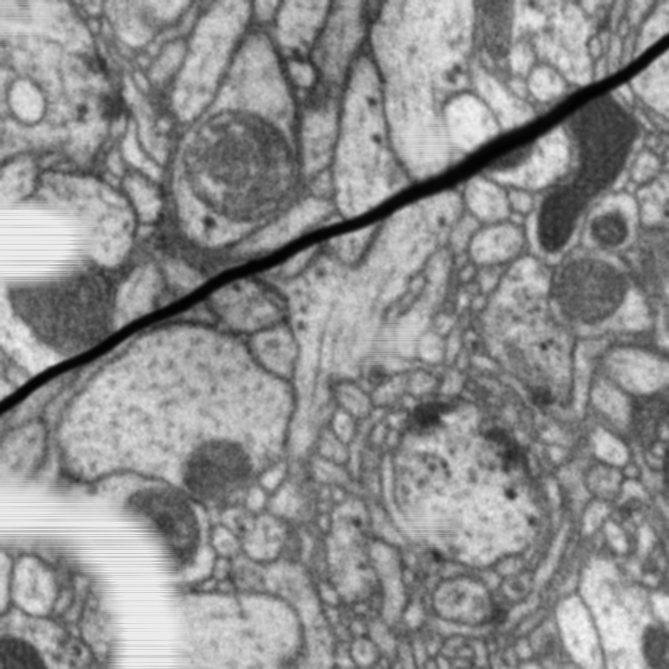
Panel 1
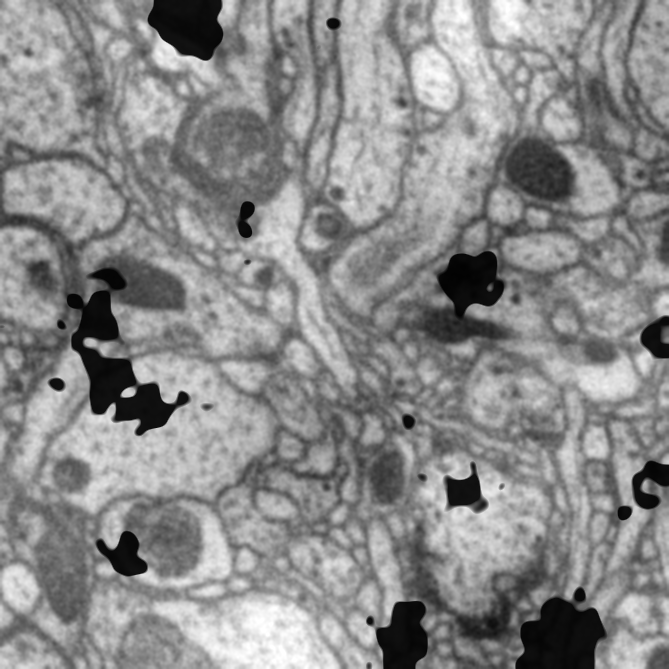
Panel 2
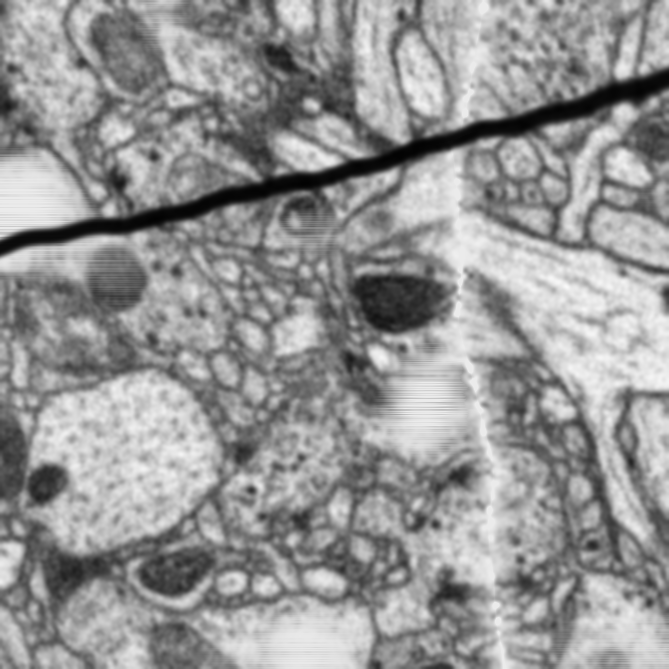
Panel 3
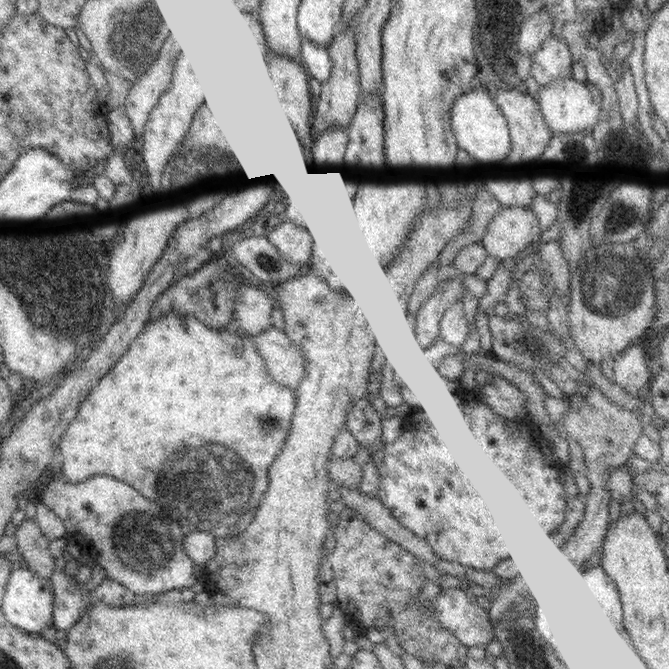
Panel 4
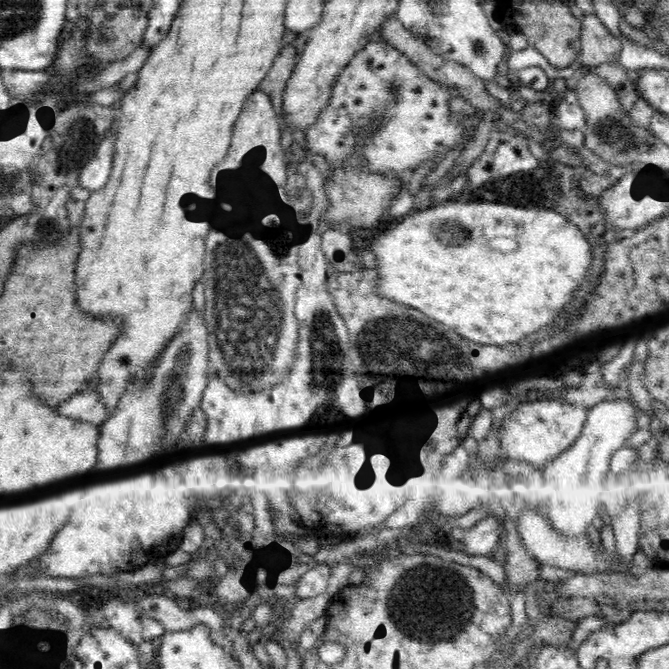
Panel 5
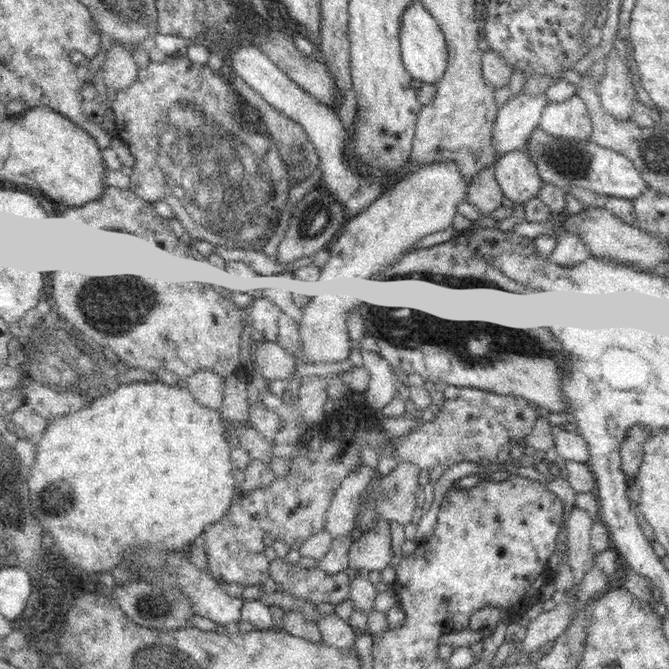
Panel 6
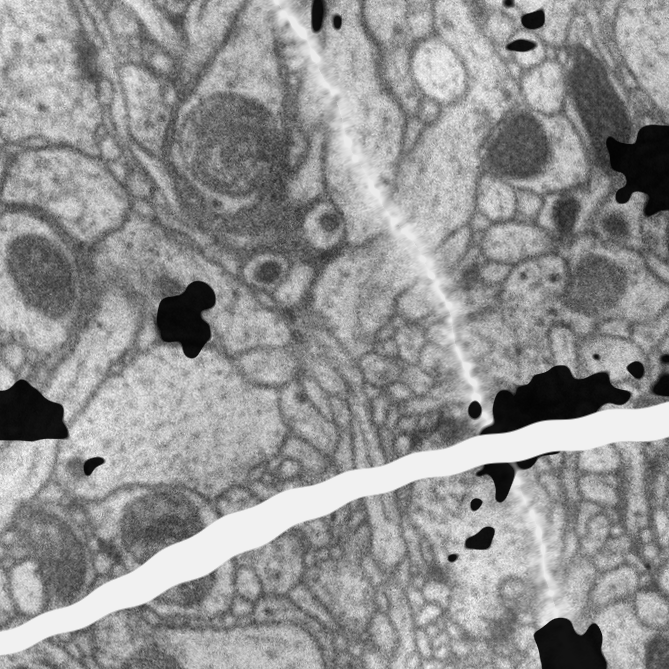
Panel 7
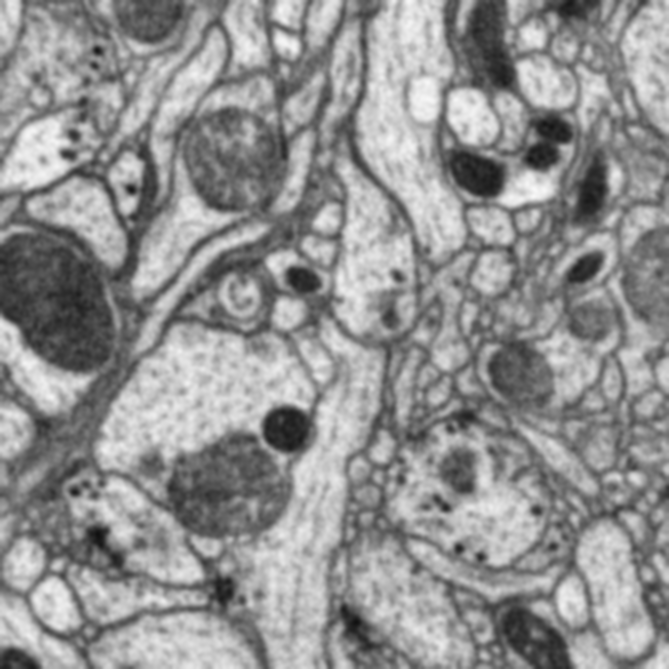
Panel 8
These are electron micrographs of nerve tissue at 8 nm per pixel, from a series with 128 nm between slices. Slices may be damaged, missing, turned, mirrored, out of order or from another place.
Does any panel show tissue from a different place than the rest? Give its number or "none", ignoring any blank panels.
5

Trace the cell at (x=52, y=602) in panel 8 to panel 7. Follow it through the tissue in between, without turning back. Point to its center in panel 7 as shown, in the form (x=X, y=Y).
(x=30, y=586)

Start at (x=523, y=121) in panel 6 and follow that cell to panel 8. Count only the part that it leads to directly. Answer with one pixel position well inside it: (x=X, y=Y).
(x=533, y=36)

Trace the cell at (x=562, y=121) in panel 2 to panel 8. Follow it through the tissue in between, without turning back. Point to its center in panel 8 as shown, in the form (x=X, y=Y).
(x=546, y=85)

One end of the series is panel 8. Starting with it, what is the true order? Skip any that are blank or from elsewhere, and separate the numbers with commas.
8, 4, 1, 7, 2, 6, 3

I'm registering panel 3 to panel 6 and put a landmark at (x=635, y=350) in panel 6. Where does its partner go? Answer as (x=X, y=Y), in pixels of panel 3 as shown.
(x=634, y=312)

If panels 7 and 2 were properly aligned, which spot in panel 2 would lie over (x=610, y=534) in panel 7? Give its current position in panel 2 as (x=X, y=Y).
(x=610, y=531)

